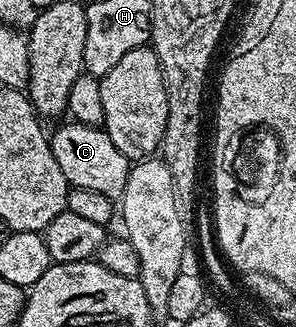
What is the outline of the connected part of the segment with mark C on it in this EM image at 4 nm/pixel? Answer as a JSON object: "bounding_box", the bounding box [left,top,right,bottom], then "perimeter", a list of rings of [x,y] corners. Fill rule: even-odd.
{"bounding_box":[49,123,132,201],"perimeter":[[[66,123],[61,125],[55,133],[52,131],[49,139],[53,158],[57,158],[57,166],[61,166],[61,174],[65,174],[68,185],[71,188],[101,190],[101,194],[105,194],[110,200],[118,201],[122,197],[125,182],[131,173],[132,161],[127,160],[125,154],[121,154],[121,150],[117,150],[117,146],[113,146],[109,134],[103,131],[102,127],[90,128],[87,124]]]}

